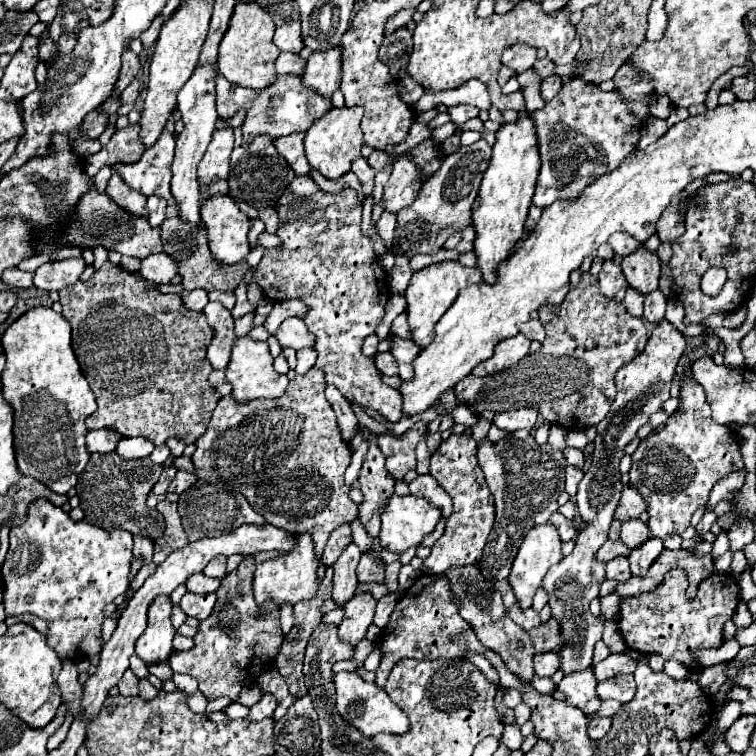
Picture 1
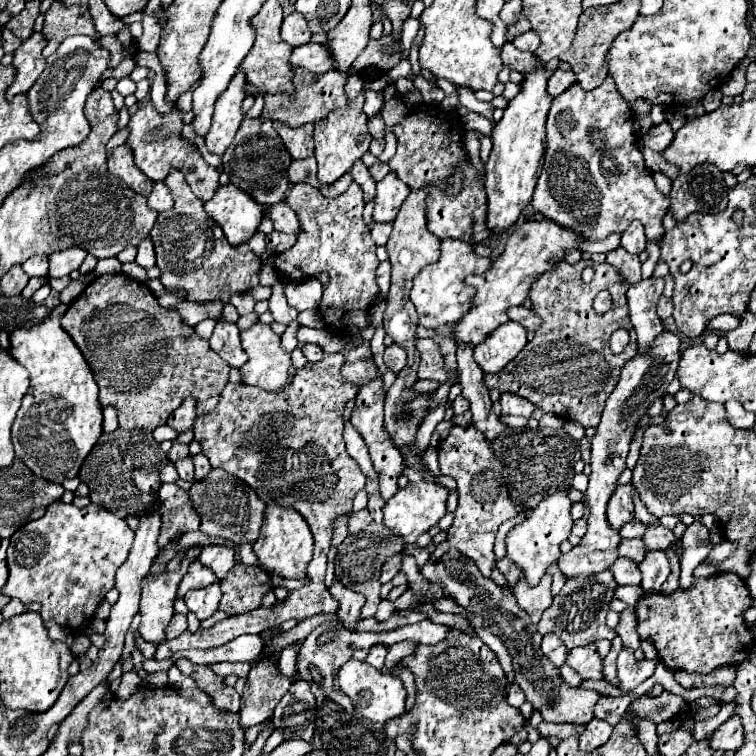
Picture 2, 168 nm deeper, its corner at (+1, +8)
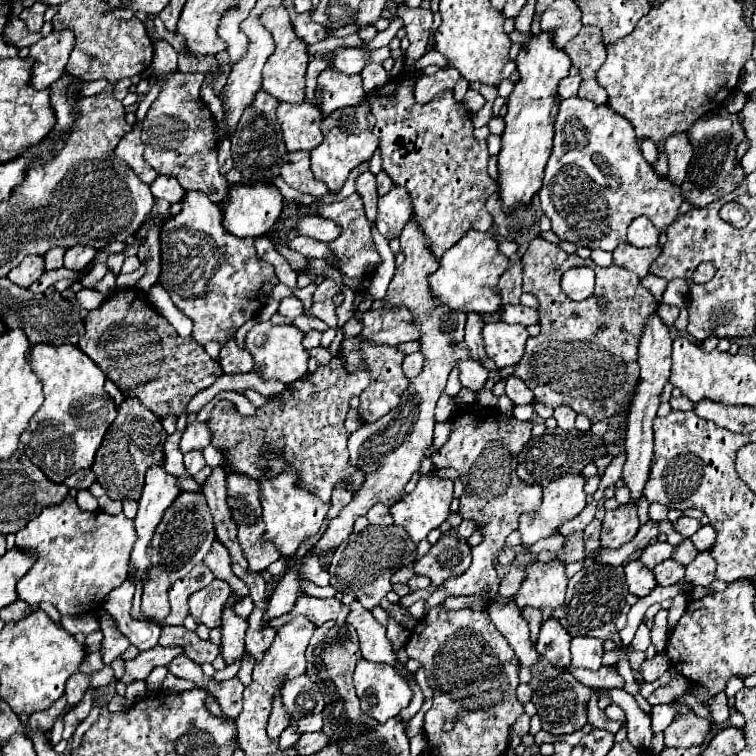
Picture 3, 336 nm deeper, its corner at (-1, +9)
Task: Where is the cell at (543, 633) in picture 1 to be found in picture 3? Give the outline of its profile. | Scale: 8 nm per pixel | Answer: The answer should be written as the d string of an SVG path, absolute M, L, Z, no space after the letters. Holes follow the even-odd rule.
M594 564L588 568L582 568L578 574L574 574L568 580L566 590L566 604L556 608L552 612L552 618L556 618L572 636L594 636L600 640L616 640L616 648L622 646L618 630L616 630L616 618L626 606L626 580L622 574L622 566L610 566L610 564Z

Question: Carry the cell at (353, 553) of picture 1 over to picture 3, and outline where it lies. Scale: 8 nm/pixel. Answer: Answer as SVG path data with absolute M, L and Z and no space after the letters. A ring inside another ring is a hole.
M358 600L350 604L350 614L346 622L350 622L356 628L360 636L360 650L366 660L384 662L390 666L398 662L396 654L392 652L392 644L386 638L386 628Z

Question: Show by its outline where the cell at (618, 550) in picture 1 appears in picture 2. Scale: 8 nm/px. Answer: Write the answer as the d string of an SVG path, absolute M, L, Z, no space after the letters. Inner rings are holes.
M622 539L618 553L620 553L620 557L630 557L632 561L640 563L640 561L644 561L644 555L648 553L648 549L644 547L642 539Z

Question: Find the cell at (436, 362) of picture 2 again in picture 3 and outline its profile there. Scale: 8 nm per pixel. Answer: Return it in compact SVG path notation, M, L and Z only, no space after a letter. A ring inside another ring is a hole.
M458 360L456 362L456 368L460 372L462 386L470 388L472 392L482 390L482 386L484 386L484 382L488 378L488 370L480 362L474 362L474 360Z

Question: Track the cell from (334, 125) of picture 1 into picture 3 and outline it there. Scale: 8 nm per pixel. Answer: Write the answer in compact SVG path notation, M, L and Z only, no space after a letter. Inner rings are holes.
M364 100L358 106L338 108L330 116L326 116L322 120L324 142L312 150L312 172L316 180L324 182L332 192L338 192L344 186L350 170L356 168L360 162L370 160L370 156L378 148L378 138L374 138L372 126L374 126L374 116L370 114L368 100Z

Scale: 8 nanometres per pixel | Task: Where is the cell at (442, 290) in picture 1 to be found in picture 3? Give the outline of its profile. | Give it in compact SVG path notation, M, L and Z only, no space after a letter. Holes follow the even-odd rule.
M470 230L460 242L456 242L450 250L444 252L440 258L440 268L428 276L428 286L432 298L454 310L454 312L476 312L476 314L492 314L500 308L500 298L494 292L498 278L508 268L508 258L498 252L498 242L494 236L480 234Z

